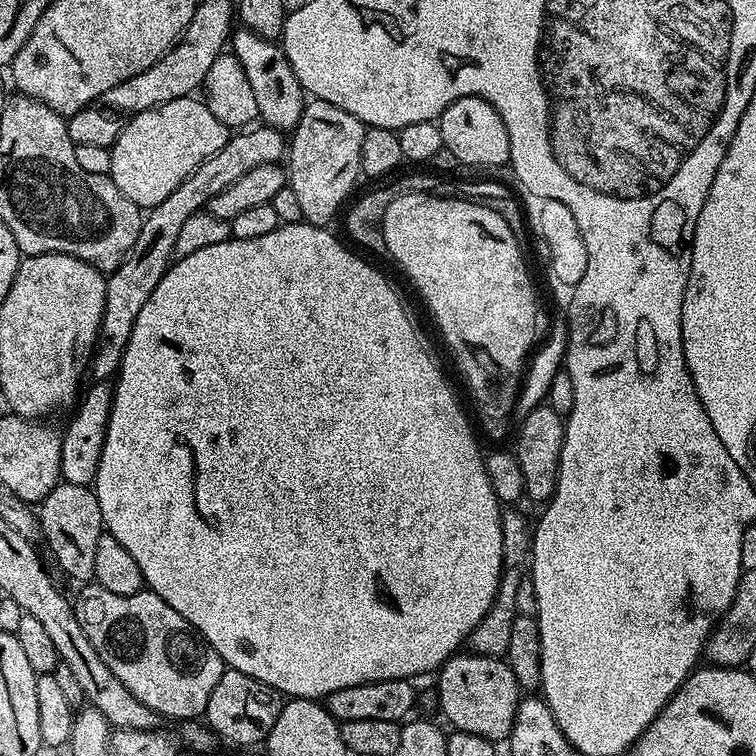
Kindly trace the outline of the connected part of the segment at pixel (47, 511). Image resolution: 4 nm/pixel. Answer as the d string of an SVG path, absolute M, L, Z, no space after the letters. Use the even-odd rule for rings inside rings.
M58 483L38 504L38 528L56 559L56 564L72 580L91 581L94 577L94 553L98 538L105 535L102 510L91 487L83 484Z

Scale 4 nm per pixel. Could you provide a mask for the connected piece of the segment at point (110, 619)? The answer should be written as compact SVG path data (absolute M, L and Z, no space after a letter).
M95 582L85 583L81 588L84 589L80 597L74 600L76 617L102 662L114 670L114 674L147 708L161 714L169 712L176 722L192 722L203 717L208 710L210 694L214 694L214 686L218 686L218 678L222 678L226 665L222 657L204 643L203 636L186 622L186 618L182 618L178 610L174 610L158 593L151 590L123 596L110 594L110 590Z

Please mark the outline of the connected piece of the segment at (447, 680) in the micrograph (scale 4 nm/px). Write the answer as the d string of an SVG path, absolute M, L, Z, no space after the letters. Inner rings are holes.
M483 654L460 655L449 656L447 662L441 664L438 669L440 681L436 684L436 692L440 695L440 708L444 711L445 718L452 723L451 727L455 731L482 734L484 738L493 742L503 741L512 734L512 723L522 699L522 689L516 683L510 666L501 657Z

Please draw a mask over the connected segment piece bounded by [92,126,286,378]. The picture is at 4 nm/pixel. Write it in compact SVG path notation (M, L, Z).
M267 126L253 127L251 130L240 130L222 146L218 154L206 158L184 179L182 186L170 194L170 198L162 198L141 219L138 238L134 238L134 246L122 258L122 262L113 272L107 273L104 281L104 319L106 327L97 339L96 353L92 360L93 369L106 378L119 371L120 360L129 344L129 334L136 315L146 306L146 298L154 294L158 282L167 274L174 260L175 243L182 226L192 215L199 213L214 198L214 194L222 194L226 186L238 182L242 174L250 174L258 166L266 166L283 161L286 156L286 136L279 128Z

